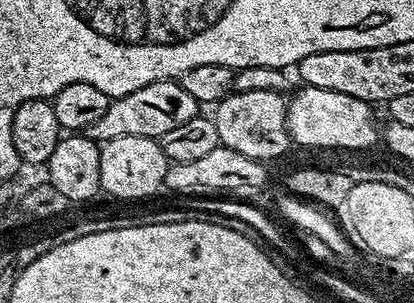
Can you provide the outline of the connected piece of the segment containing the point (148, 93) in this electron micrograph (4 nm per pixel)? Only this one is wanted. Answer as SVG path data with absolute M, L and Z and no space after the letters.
M177 80L150 81L150 85L142 85L142 89L134 89L134 93L111 100L106 113L102 113L102 117L98 117L98 121L94 121L86 133L98 144L114 141L114 137L150 137L160 141L166 133L197 118L201 111L200 102L191 93L186 93Z

